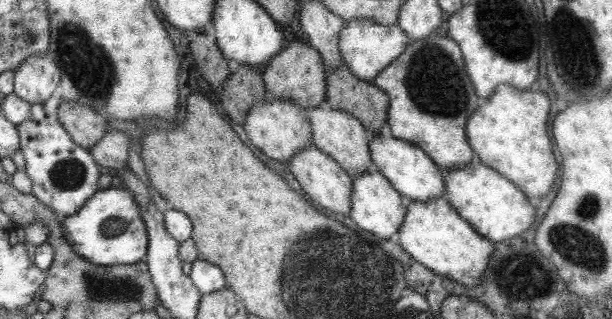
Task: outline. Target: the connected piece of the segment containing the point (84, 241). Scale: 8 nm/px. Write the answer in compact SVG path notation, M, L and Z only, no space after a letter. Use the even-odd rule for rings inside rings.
M109 186L93 192L75 215L60 222L64 236L77 255L102 267L139 263L147 254L148 231L140 216L140 205L128 190Z

